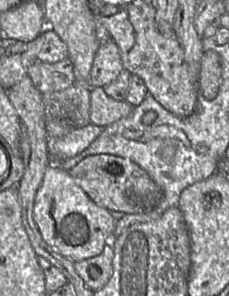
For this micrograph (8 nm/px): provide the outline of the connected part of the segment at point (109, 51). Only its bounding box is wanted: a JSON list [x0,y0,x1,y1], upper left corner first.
[89,37,124,88]

